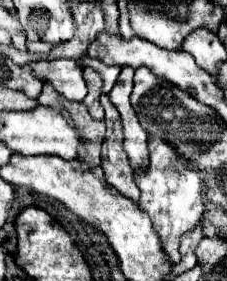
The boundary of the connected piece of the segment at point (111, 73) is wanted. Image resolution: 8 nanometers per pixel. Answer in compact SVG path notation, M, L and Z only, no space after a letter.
M103 65L103 67L99 69L99 75L101 75L101 79L103 79L103 93L109 93L109 91L113 89L119 73L121 73L121 67L117 67L117 65L113 65L113 67Z

